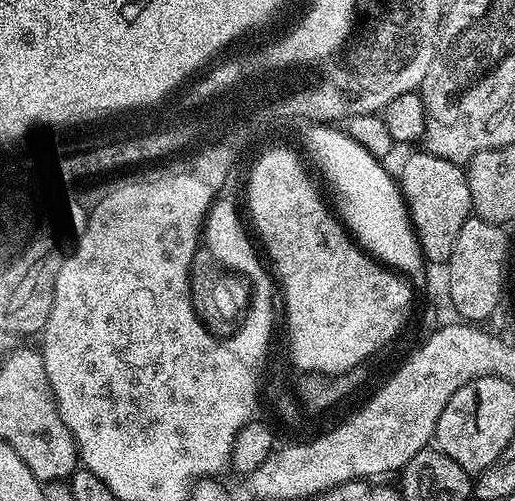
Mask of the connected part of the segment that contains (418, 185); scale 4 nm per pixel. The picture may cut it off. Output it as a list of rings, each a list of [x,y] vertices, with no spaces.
[[[419,149],[403,161],[402,176],[399,174],[396,182],[402,188],[402,200],[410,214],[423,259],[430,265],[449,264],[456,236],[464,229],[464,221],[472,218],[472,193],[468,193],[468,177],[463,164]]]

